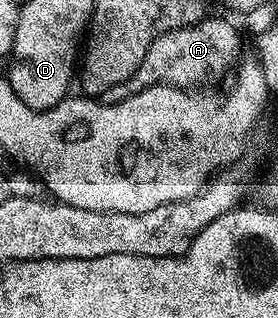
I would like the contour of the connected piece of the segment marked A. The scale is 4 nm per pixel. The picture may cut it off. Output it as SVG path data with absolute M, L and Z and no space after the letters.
M208 18L200 24L178 28L161 34L151 43L141 66L123 84L105 90L101 97L104 104L115 104L133 92L152 88L155 84L170 84L172 88L194 89L207 86L210 80L219 80L230 73L240 59L239 32L227 20Z

